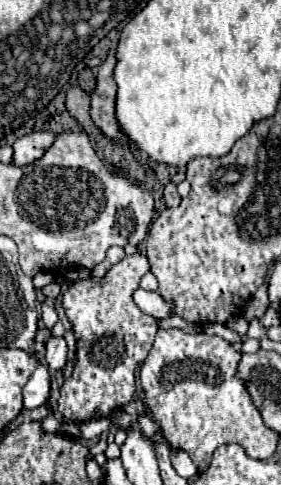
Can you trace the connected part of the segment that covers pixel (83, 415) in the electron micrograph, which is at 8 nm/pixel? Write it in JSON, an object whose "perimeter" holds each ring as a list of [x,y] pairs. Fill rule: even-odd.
{"perimeter":[[[140,253],[126,255],[120,263],[112,265],[102,279],[86,279],[70,285],[62,295],[62,307],[72,323],[78,343],[78,361],[74,373],[64,381],[58,399],[58,413],[76,425],[108,417],[114,409],[126,407],[136,391],[134,373],[140,361],[152,349],[158,323],[154,317],[142,313],[132,301],[140,277],[150,271],[148,259]]]}

